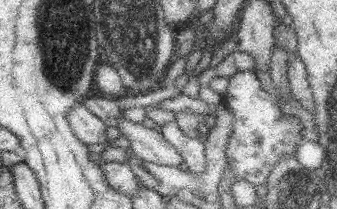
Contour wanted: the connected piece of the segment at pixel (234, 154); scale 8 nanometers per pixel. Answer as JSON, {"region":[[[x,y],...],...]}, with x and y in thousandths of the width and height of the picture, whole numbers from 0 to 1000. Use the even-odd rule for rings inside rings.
{"region":[[[703,340],[674,373],[659,493],[685,526],[697,579],[668,703],[671,785],[680,785],[697,866],[733,866],[754,890],[789,871],[822,770],[875,722],[899,675],[899,608],[881,565],[846,560],[834,541],[822,474],[774,426],[769,368],[754,340]]]}

